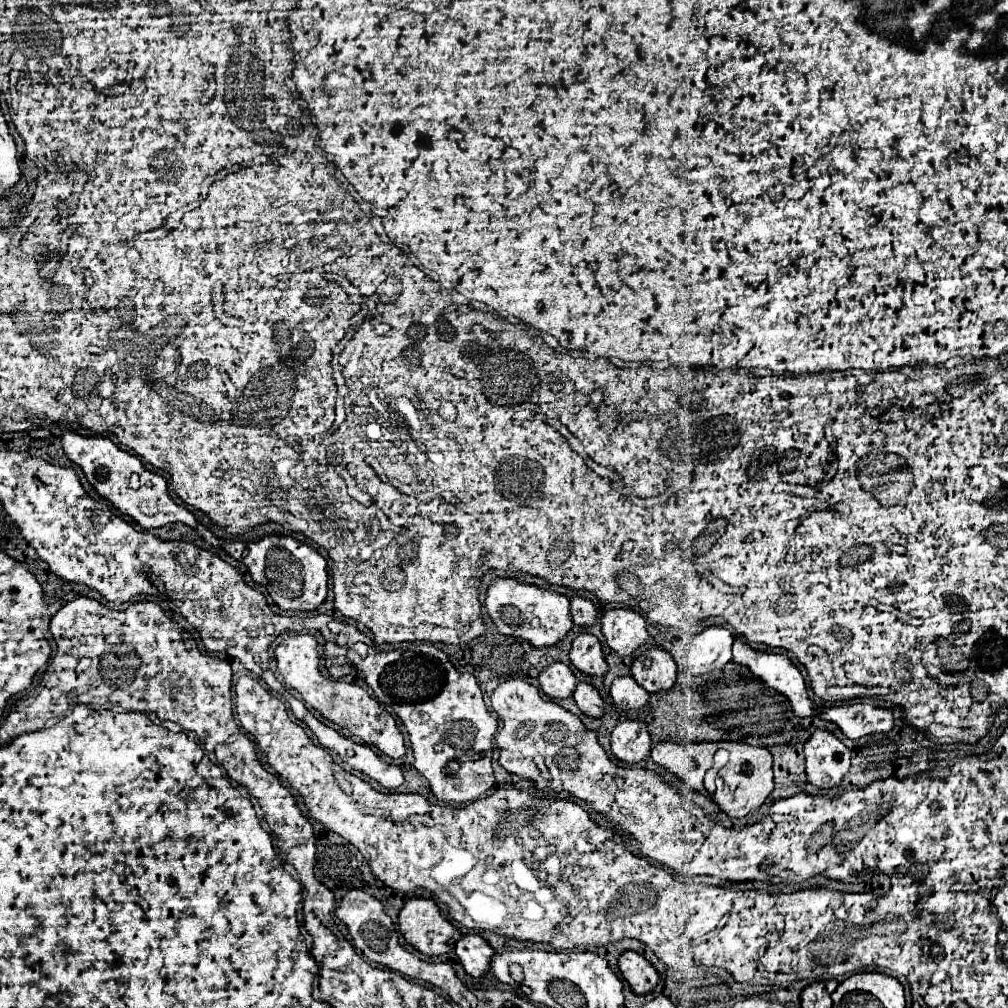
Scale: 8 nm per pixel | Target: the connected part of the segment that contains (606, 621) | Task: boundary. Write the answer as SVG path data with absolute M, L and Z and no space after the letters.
M609 609L601 617L607 645L619 655L633 655L647 641L645 619L631 609Z

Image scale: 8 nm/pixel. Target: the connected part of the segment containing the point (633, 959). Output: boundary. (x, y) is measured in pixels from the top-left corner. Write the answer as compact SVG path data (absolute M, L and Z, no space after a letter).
M623 951L619 955L619 971L623 979L631 985L631 989L639 995L649 993L657 985L657 971L655 967L635 951Z

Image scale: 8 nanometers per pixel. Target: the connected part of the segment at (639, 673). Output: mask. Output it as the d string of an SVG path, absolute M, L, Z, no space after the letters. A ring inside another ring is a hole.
M651 647L643 655L639 655L631 665L631 675L643 689L649 693L657 693L663 689L669 689L675 683L675 661L673 655L661 647ZM649 657L651 665L643 667L641 659Z

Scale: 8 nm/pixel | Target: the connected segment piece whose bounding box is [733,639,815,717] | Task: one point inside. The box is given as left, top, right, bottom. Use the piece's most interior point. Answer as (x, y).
(778, 671)

